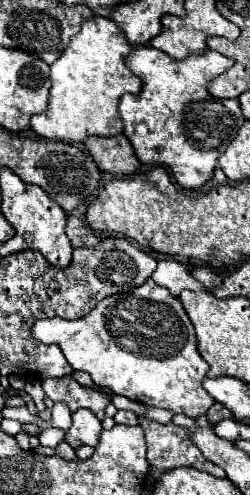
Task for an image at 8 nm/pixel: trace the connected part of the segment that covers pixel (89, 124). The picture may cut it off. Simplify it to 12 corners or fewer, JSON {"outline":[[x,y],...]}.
{"outline":[[105,17],[51,65],[45,139],[119,135],[119,101],[141,79],[133,45]]}

